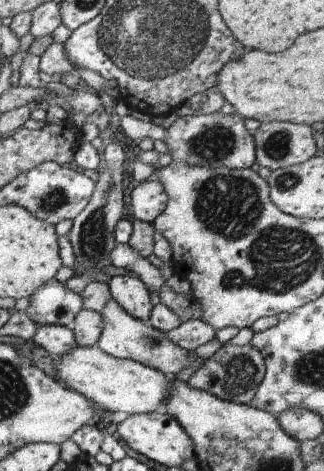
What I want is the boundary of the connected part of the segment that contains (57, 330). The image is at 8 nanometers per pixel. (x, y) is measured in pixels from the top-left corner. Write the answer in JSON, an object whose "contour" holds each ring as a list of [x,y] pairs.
{"contour":[[[56,324],[38,326],[32,342],[54,358],[62,357],[78,346],[71,326]]]}

